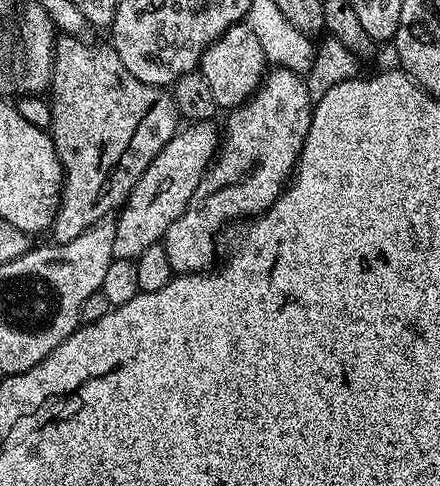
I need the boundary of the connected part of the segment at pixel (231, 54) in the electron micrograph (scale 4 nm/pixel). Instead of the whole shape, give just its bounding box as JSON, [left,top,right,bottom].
[197,23,269,111]

